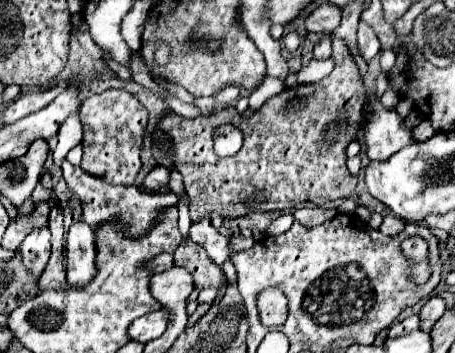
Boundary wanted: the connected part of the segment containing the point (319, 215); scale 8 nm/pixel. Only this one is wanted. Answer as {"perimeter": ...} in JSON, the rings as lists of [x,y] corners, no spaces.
{"perimeter":[[[298,208],[294,210],[296,222],[300,222],[306,228],[314,228],[326,220],[332,220],[336,216],[336,210],[322,210],[322,208]]]}

